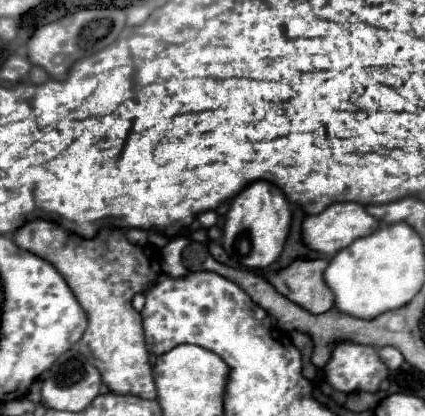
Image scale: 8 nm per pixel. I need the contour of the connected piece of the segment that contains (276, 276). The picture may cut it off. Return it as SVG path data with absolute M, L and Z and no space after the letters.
M294 260L286 268L276 272L256 270L260 276L266 276L268 282L292 302L304 306L312 314L322 314L334 306L334 294L326 286L322 272L328 266L328 260Z

